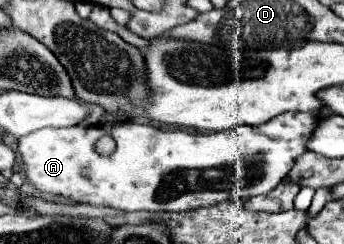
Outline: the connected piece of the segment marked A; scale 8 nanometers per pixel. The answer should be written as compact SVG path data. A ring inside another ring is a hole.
M287 112L269 120L261 126L239 126L227 132L215 134L189 134L185 130L161 130L151 124L137 124L137 122L123 122L109 126L69 126L69 128L41 128L37 132L27 134L17 144L17 156L23 166L23 174L27 182L45 194L55 194L63 198L71 198L79 204L93 204L93 206L109 206L125 212L145 210L145 212L187 212L203 206L213 206L225 200L247 200L259 194L267 194L277 188L291 168L295 166L297 158L307 152L307 142L319 122L323 120L321 114L315 112ZM113 132L113 140L117 148L109 156L101 156L93 150L95 142L105 134ZM87 162L87 180L81 180L81 166Z

